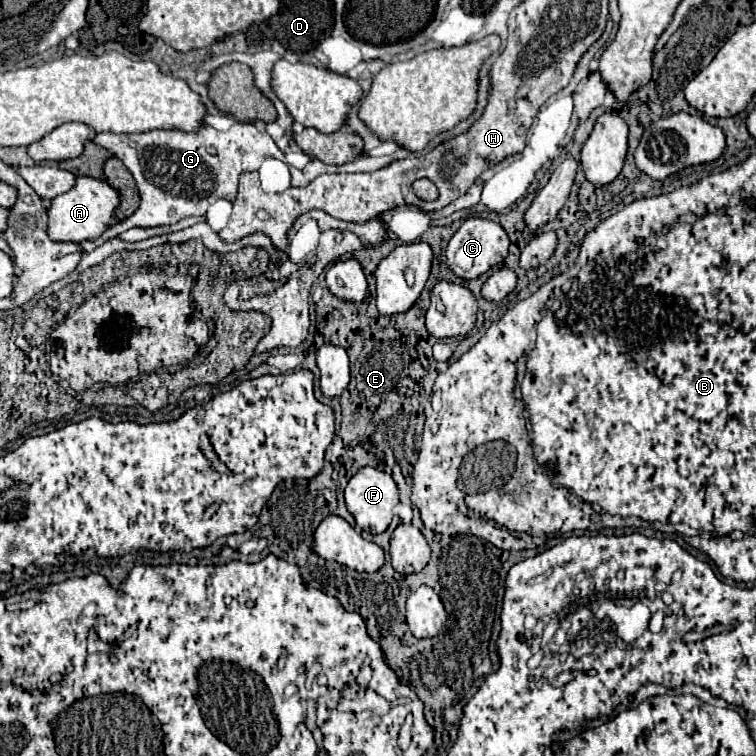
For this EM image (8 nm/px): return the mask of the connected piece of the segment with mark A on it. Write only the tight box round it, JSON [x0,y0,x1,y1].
[47,177,119,241]

